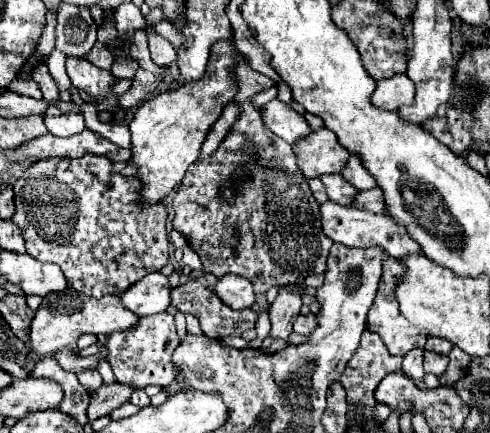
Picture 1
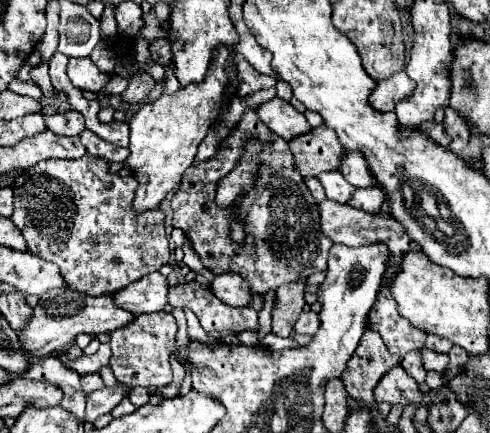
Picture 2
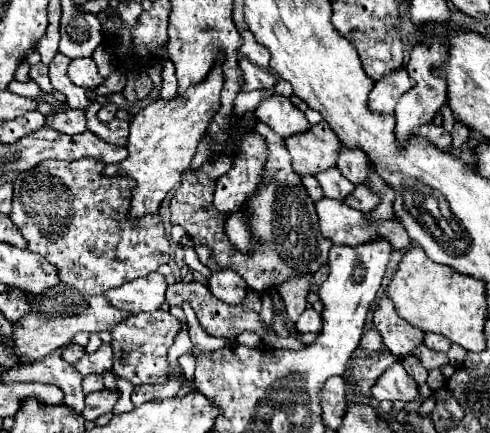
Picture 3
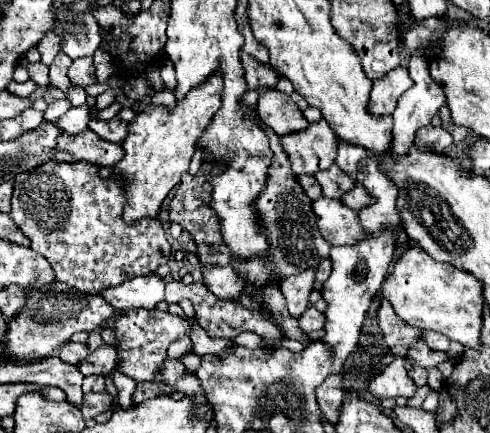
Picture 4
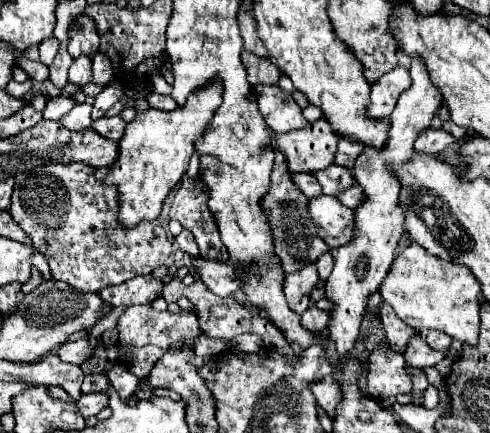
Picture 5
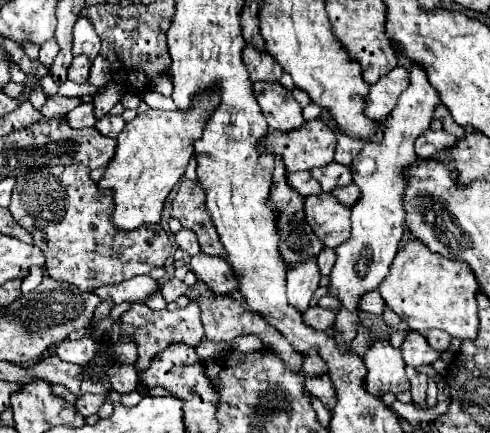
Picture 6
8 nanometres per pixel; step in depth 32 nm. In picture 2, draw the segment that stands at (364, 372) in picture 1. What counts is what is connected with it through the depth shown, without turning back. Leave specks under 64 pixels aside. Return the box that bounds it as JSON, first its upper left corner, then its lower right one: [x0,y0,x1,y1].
[340,328,402,406]

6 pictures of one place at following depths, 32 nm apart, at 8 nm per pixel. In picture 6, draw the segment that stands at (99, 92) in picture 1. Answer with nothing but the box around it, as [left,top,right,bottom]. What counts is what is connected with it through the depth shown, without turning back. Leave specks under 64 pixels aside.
[68,54,92,84]

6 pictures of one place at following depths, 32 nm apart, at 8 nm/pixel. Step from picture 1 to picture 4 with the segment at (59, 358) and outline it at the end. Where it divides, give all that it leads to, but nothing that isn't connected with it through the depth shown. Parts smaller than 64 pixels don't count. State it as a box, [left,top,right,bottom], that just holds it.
[78,344,116,376]

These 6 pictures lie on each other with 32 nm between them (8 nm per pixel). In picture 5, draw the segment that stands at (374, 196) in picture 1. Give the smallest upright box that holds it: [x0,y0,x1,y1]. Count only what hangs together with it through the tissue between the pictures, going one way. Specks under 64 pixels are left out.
[338,184,364,208]

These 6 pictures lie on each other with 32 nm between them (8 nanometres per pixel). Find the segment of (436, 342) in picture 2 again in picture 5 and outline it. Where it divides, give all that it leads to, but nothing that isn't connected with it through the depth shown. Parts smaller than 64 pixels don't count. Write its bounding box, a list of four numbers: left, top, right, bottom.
[424,330,450,350]

